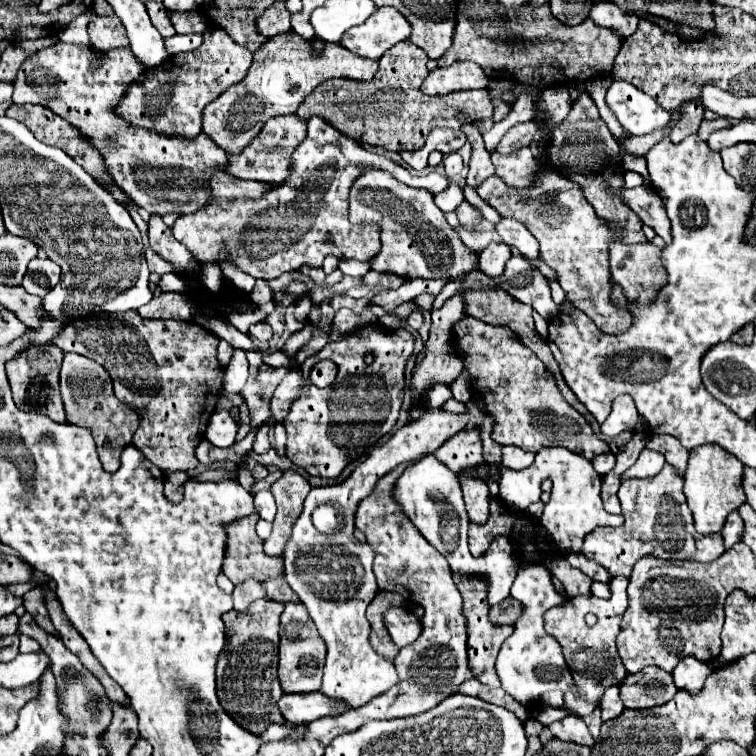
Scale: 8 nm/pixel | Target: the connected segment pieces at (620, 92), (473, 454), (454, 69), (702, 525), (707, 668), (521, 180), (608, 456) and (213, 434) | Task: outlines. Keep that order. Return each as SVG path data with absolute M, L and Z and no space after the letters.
M613 81L606 94L607 107L631 135L645 135L665 127L669 113L649 95L625 81Z
M471 427L453 435L445 445L435 451L435 457L443 461L451 471L459 473L465 467L483 463L483 443L479 435L479 427Z
M455 63L449 67L437 67L429 71L421 85L425 95L449 95L461 89L483 89L489 85L489 77L475 63Z
M699 445L691 451L689 465L685 471L685 497L687 505L693 511L695 529L703 535L717 533L723 529L727 515L745 503L743 493L743 469L745 465L735 459L735 455L727 455L721 447L715 445Z
M691 655L687 659L681 659L679 665L673 671L673 681L679 689L687 689L691 693L697 693L703 683L705 677L711 673L711 665L709 663L699 663L699 659L691 659Z
M529 147L515 151L513 155L491 153L491 161L495 165L495 175L503 179L511 187L529 187L535 171L535 159Z
M603 453L603 455L597 455L591 463L593 463L593 467L599 475L607 475L607 471L611 471L615 467L615 455L613 453Z
M217 409L211 415L205 437L217 447L229 447L229 445L235 443L235 435L237 435L237 425L231 419L229 411L227 409Z

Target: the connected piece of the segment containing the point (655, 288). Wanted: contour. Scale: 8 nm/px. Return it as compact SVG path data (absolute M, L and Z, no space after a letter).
M649 241L635 243L635 245L613 243L611 245L611 275L613 275L613 281L619 287L623 287L623 295L627 295L627 299L631 299L633 303L651 303L651 299L655 299L655 293L659 293L659 287L667 283L667 271L663 267L661 249Z

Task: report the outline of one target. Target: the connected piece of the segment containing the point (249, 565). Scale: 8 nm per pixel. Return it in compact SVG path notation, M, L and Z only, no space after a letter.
M253 513L227 527L227 553L223 563L223 573L233 581L233 585L243 583L247 577L257 581L279 577L279 559L271 559L263 553L263 541L255 533L255 523L259 515Z

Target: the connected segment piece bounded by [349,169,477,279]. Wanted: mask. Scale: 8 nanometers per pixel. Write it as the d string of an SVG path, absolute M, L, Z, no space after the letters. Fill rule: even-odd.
M365 171L351 185L349 211L353 223L375 221L381 227L381 253L371 259L375 271L397 273L407 279L431 279L431 269L439 267L441 277L457 277L475 267L477 255L463 247L459 235L447 223L443 211L433 203L429 191L407 187L387 171ZM433 259L437 263L433 263Z

